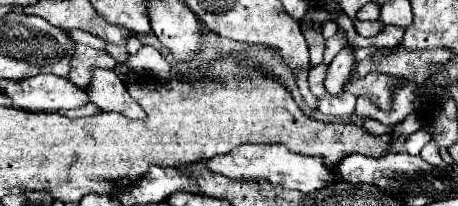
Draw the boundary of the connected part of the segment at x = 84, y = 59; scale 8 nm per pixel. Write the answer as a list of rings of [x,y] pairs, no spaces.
[[[75,44],[75,54],[71,58],[71,70],[67,78],[76,86],[85,87],[91,80],[93,68],[115,68],[115,58],[105,50],[93,50],[85,44]]]

